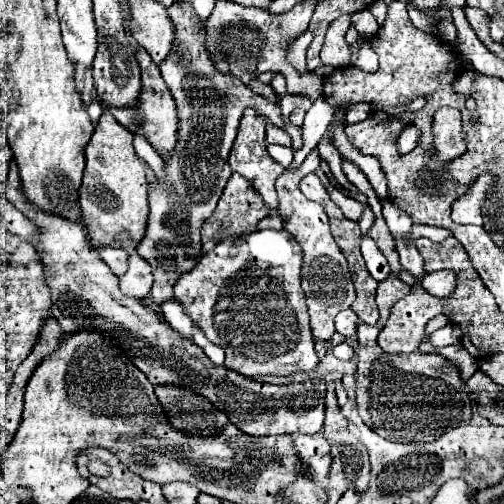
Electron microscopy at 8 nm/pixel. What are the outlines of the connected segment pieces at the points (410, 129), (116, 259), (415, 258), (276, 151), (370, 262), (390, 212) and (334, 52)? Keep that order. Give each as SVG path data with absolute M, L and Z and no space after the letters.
M412 124L412 126L406 126L404 130L402 130L402 134L400 134L400 138L398 138L398 146L400 146L400 150L402 152L410 152L410 150L414 150L416 148L416 144L418 144L418 140L420 140L420 130Z
M100 248L98 250L100 258L110 266L110 270L116 274L116 276L122 276L124 270L128 268L128 252L126 250L116 250L116 248Z
M402 242L402 244L398 244L398 254L402 254L400 256L402 268L412 272L414 276L422 278L422 274L424 274L424 270L422 270L424 268L424 260L418 254L418 248L412 242Z
M268 144L268 154L270 154L276 162L280 162L284 168L288 168L288 166L290 166L290 162L292 162L292 154L294 154L294 150L292 150L290 146Z
M362 236L362 256L366 260L366 268L372 274L372 278L376 282L384 282L384 278L388 278L388 274L390 274L390 266L386 262L384 254L380 254L374 240L368 236Z
M382 200L382 214L394 240L408 240L406 232L410 230L410 224L412 224L410 216L404 210L400 210L396 204L392 204L390 200Z
M342 16L326 32L324 48L320 52L322 64L334 66L334 68L344 68L350 64L350 46L346 42L346 30L350 28L350 16Z

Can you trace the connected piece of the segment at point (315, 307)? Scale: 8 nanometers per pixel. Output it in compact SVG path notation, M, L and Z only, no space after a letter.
M314 148L304 164L300 166L298 172L284 172L278 180L276 180L276 192L280 198L280 216L284 220L284 228L296 238L296 242L302 246L304 250L304 266L302 266L302 290L308 298L308 308L310 308L310 326L312 326L312 334L316 340L330 340L330 336L334 334L334 318L340 310L346 310L352 306L354 302L354 286L352 286L352 276L346 264L344 254L340 252L338 244L334 242L332 234L330 234L330 226L328 226L328 218L324 214L324 208L312 200L308 200L298 184L300 180L314 172L320 166L320 152L318 148Z

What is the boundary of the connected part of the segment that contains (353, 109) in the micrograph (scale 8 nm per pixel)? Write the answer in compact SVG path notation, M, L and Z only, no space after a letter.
M356 104L356 106L350 106L348 112L346 112L346 122L348 124L356 124L356 122L362 122L366 120L370 114L370 108L366 104Z

